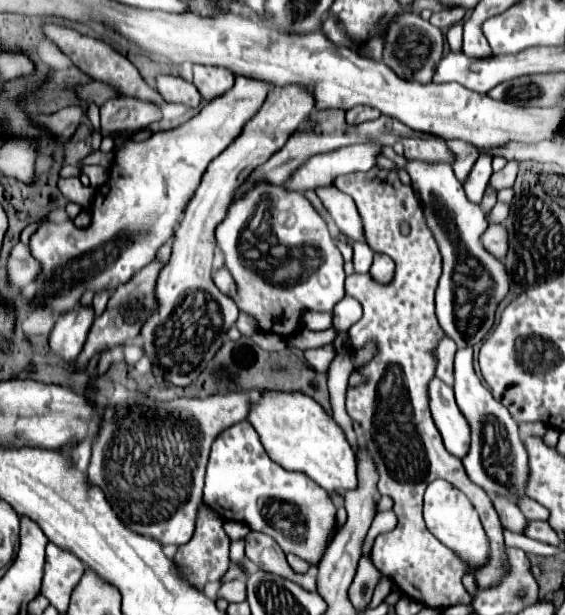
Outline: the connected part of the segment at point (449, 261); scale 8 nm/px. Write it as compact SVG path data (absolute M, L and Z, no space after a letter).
M407 159L405 171L411 177L411 187L423 205L427 227L431 229L443 257L443 275L435 293L439 325L457 347L473 347L489 333L495 309L509 293L507 269L503 269L503 263L483 247L481 235L489 225L485 213L479 205L467 199L465 189L457 181L449 163Z

